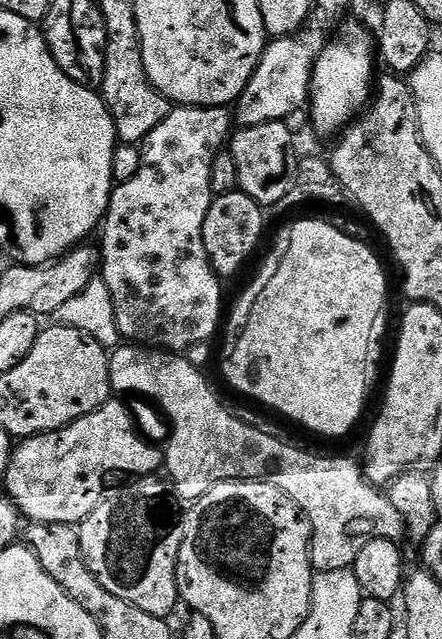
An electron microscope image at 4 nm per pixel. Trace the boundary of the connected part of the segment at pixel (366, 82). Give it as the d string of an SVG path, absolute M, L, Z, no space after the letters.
M351 21L343 24L342 30L329 42L312 66L310 127L313 132L316 130L320 135L335 136L367 108L378 75L377 55L378 47L373 32L371 35L366 28Z

